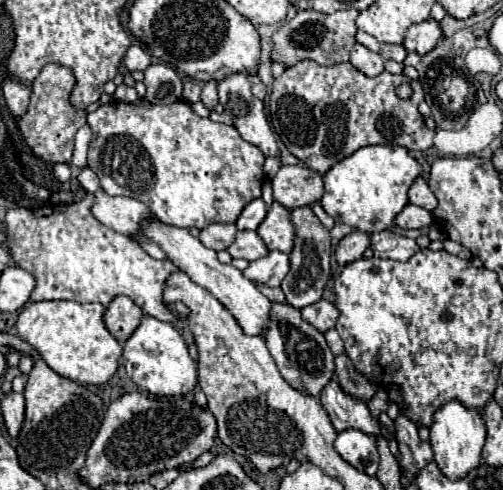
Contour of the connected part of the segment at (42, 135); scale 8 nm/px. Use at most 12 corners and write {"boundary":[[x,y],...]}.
{"boundary":[[48,64],[18,124],[34,154],[68,164],[86,112],[72,70]]}

